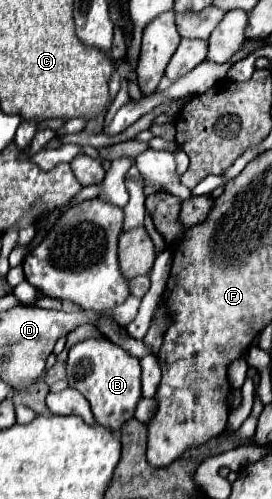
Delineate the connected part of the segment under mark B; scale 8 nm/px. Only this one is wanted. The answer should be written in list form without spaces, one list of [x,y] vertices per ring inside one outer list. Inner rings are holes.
[[[86,338],[70,348],[66,360],[68,386],[76,388],[92,406],[94,418],[100,426],[120,430],[120,426],[134,418],[136,404],[142,398],[140,392],[140,360],[128,356],[122,348],[116,348],[106,338]]]

